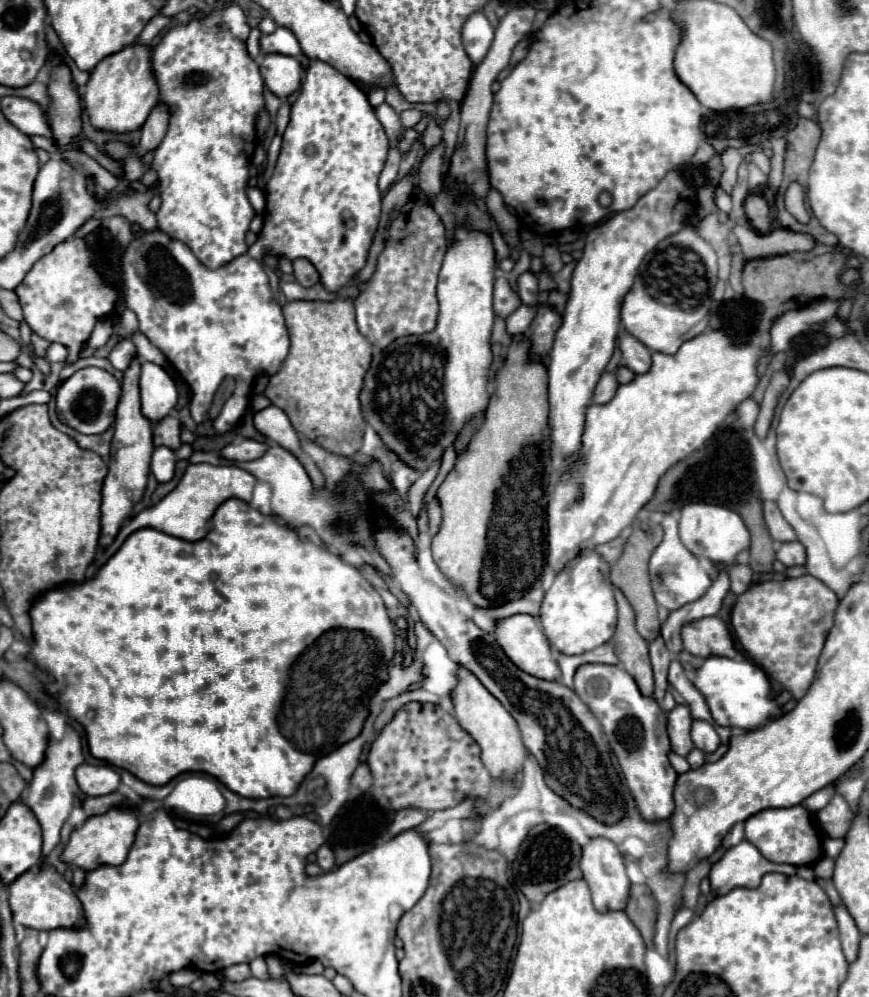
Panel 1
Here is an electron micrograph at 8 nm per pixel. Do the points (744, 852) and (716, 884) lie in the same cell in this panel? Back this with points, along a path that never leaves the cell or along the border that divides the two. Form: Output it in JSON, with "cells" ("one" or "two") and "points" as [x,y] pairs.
{"cells":"one","points":[[728,859]]}

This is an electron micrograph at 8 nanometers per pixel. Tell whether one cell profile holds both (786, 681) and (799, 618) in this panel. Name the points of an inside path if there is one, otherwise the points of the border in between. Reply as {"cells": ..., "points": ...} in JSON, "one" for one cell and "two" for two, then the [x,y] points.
{"cells":"one","points":[[792,649]]}

